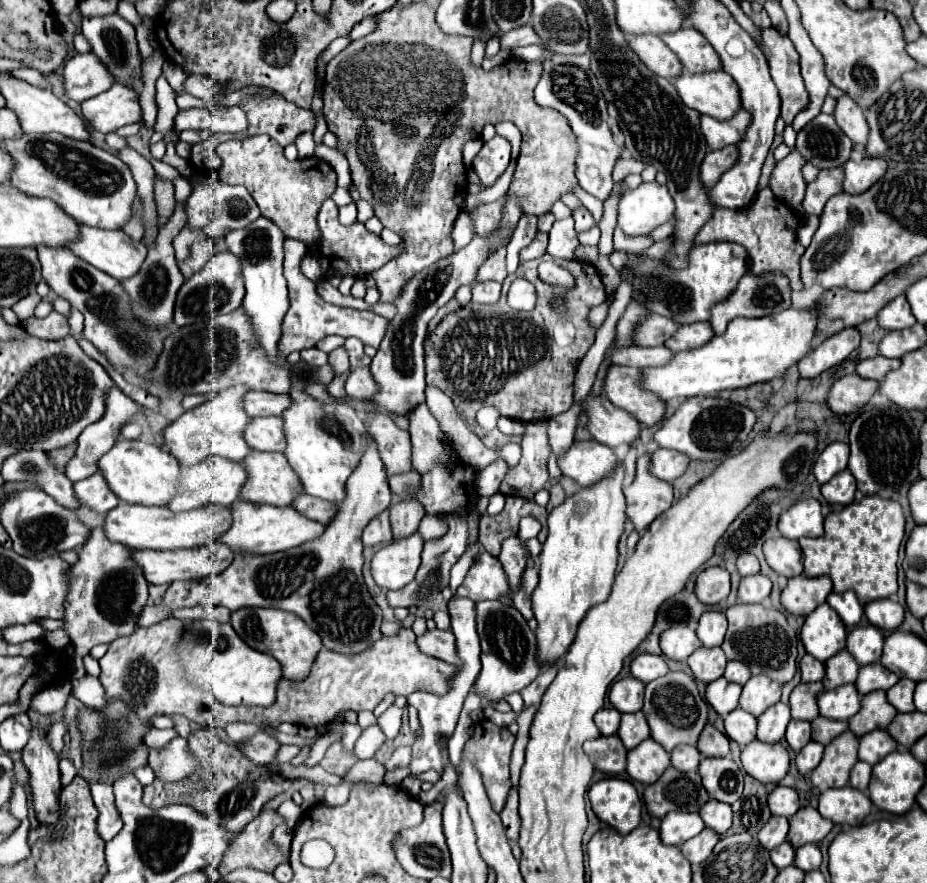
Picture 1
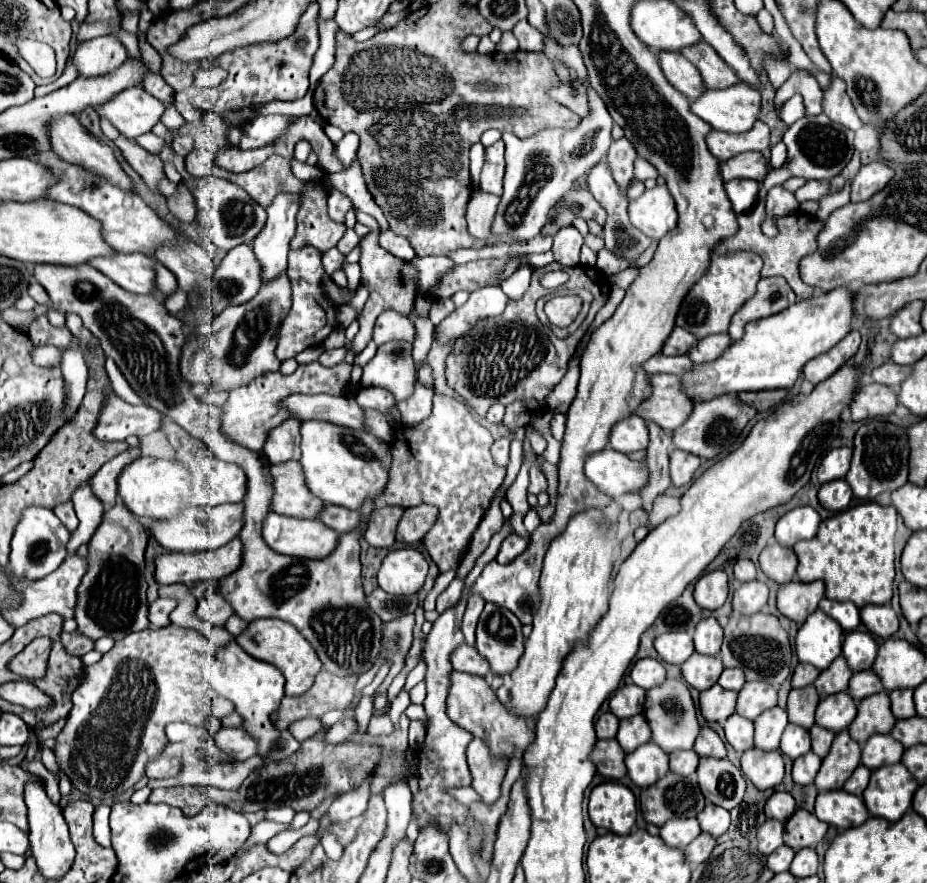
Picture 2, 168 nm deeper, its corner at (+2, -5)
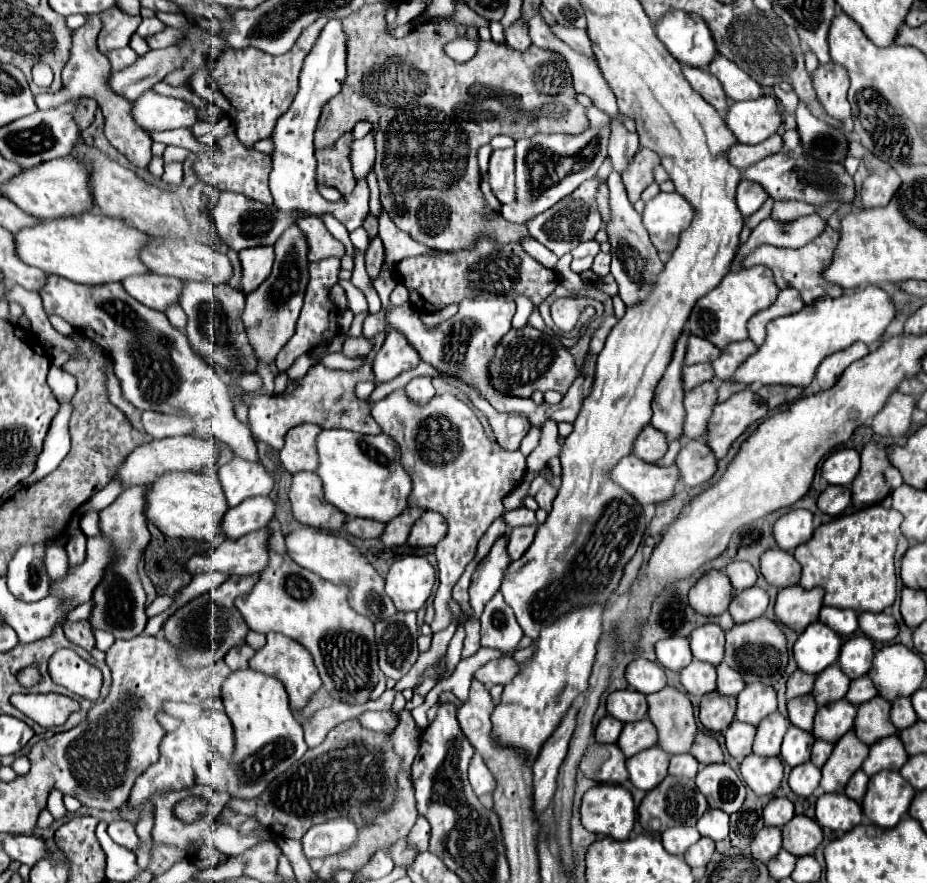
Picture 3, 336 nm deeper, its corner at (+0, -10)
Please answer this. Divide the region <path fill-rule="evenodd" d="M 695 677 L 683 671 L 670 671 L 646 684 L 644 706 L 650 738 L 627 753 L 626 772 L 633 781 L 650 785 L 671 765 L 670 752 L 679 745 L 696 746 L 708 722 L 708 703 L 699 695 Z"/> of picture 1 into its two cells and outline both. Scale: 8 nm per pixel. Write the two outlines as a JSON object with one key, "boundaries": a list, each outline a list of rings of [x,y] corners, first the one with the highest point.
{"boundaries":[[[[670,671],[646,684],[644,706],[646,720],[650,728],[650,738],[654,738],[666,752],[670,753],[679,745],[696,746],[701,731],[708,722],[708,703],[699,695],[695,677],[683,671]]],[[[654,738],[643,740],[642,744],[627,753],[626,772],[633,781],[642,784],[654,784],[670,765],[670,753]]]]}

